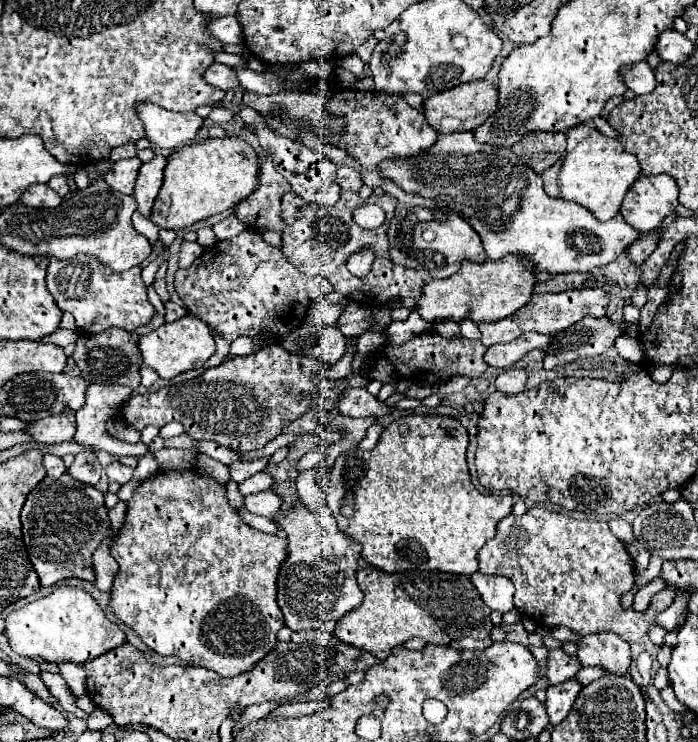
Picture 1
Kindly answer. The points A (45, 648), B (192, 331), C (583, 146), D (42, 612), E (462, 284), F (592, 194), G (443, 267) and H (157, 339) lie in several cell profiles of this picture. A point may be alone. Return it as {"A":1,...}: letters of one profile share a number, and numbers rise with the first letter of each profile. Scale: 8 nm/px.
{"A":1,"B":2,"C":3,"D":1,"E":4,"F":3,"G":5,"H":2}

